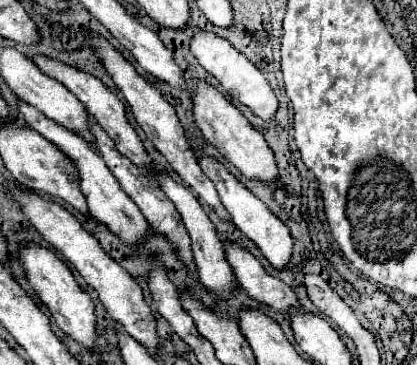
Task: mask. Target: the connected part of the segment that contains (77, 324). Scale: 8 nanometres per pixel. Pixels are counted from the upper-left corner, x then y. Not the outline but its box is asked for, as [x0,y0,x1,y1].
[19,243,97,349]

